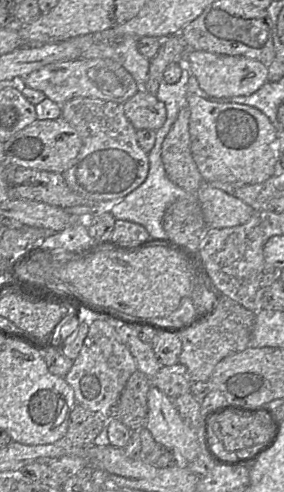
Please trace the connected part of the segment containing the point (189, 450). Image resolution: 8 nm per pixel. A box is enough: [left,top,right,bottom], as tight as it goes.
[145,386,203,463]

